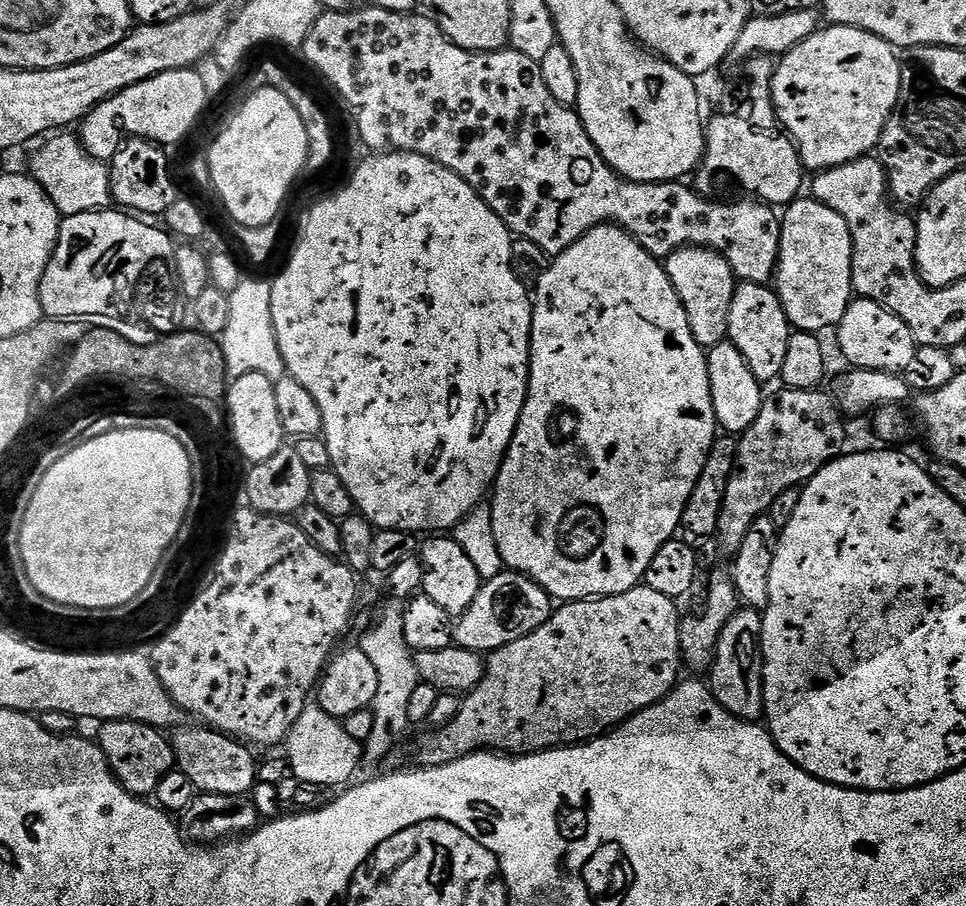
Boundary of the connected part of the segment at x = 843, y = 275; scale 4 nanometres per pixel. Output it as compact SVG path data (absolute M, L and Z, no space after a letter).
M797 198L783 209L780 226L780 258L776 262L774 291L779 296L782 310L786 310L786 318L793 329L818 333L826 326L840 325L848 305L854 299L852 239L842 214L830 210L830 206L811 198Z

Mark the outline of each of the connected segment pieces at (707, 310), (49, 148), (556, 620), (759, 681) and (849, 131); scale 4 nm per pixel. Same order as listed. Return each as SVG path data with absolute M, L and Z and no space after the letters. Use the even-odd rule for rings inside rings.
M685 246L666 257L663 266L686 310L686 322L690 322L690 334L694 334L694 342L698 342L698 346L705 350L725 343L728 340L730 302L734 302L734 290L738 283L730 262L726 262L726 258L711 248Z
M56 134L44 142L46 144L32 158L29 169L32 178L46 190L61 217L107 209L111 205L109 167L89 155L77 137L68 135L72 134Z
M637 586L617 596L597 596L594 600L573 600L561 603L544 625L538 626L532 633L518 638L517 641L502 646L487 657L484 665L484 677L480 680L479 686L461 699L460 713L456 715L454 722L450 722L445 728L429 731L429 736L424 740L424 749L420 752L421 758L424 759L421 761L428 766L442 766L481 750L495 750L500 754L544 752L548 748L566 748L570 744L584 744L596 736L611 732L617 724L624 723L644 708L654 706L676 687L678 677L681 675L681 673L679 674L680 668L682 669L680 655L682 613L679 610L681 611L673 597L658 594L658 590L650 590L647 586Z
M737 610L722 630L710 669L710 687L716 701L730 714L749 722L759 721L764 716L764 669L758 639L761 619L759 611Z
M841 24L821 27L813 36L779 57L776 73L772 75L772 105L776 108L781 129L794 141L809 173L842 166L869 155L879 145L882 130L898 102L900 65L891 44L866 30Z

